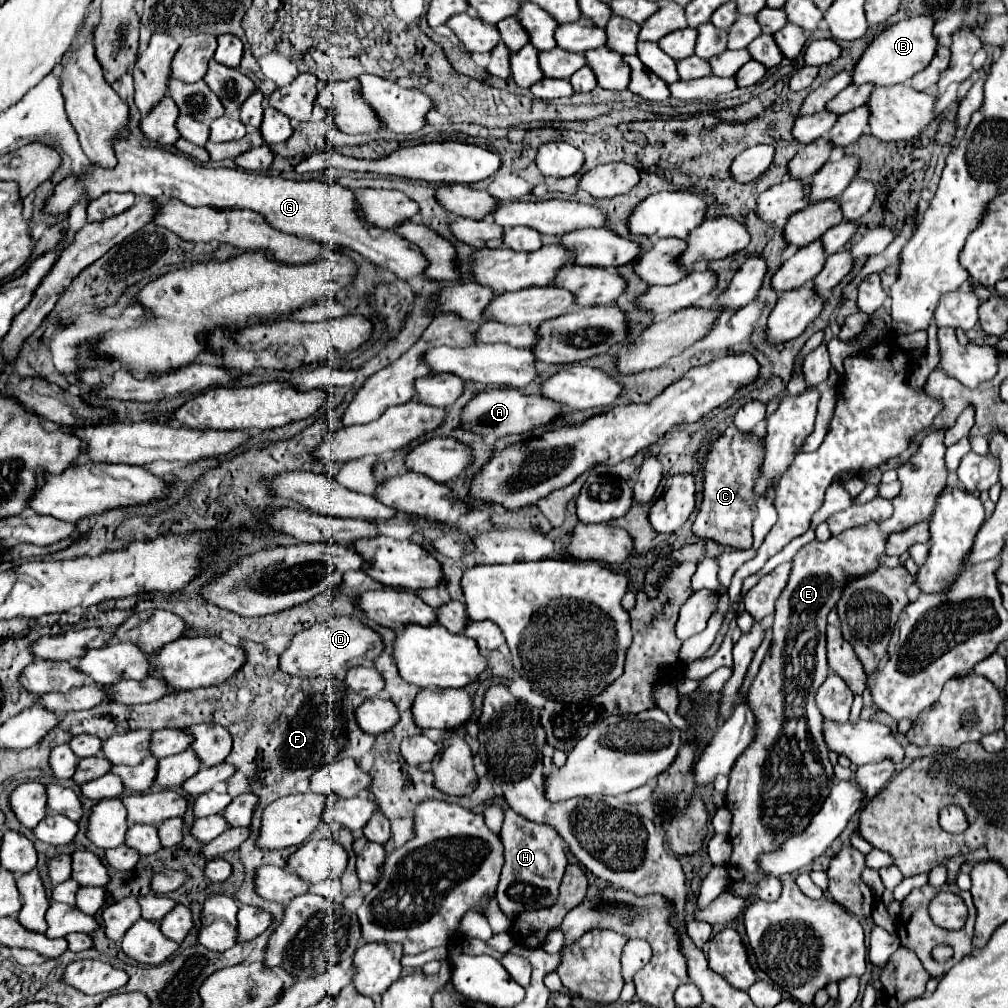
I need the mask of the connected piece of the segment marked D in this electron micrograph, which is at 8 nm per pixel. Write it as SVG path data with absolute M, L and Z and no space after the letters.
M331 617L329 621L317 623L295 635L291 645L281 653L281 669L299 677L323 677L341 679L345 675L349 661L355 659L375 659L383 651L383 639L377 631L363 625L357 617Z

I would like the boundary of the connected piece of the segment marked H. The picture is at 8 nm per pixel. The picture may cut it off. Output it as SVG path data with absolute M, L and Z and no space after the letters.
M507 809L501 829L501 841L505 847L505 865L497 885L497 903L507 919L513 921L525 911L553 905L557 901L559 883L567 865L565 847L555 829L551 829L549 825L533 823Z

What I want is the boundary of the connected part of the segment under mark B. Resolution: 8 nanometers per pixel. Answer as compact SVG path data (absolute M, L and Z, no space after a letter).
M921 15L921 17L911 17L905 21L899 21L897 25L885 29L881 35L877 35L869 47L865 49L863 57L855 65L853 73L853 83L873 83L873 85L897 85L897 83L907 83L915 73L923 71L929 61L933 59L937 51L937 37L933 33L935 19Z

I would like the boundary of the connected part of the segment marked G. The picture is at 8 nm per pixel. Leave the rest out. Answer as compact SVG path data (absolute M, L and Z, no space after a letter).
M127 139L115 143L115 155L119 159L115 169L89 165L87 177L69 177L59 183L53 195L47 199L45 211L53 215L69 211L81 201L83 195L87 195L87 199L91 201L105 191L129 191L137 199L179 199L191 207L207 205L213 209L251 209L255 213L261 213L271 227L277 227L283 233L311 235L325 243L349 247L371 259L377 267L389 269L403 281L425 275L425 269L429 267L429 261L417 245L399 237L395 231L381 229L369 223L353 191L343 185L327 185L323 181L287 181L281 177L257 175L243 169L211 169L197 165L197 161L181 153L171 153L159 147L139 147Z

